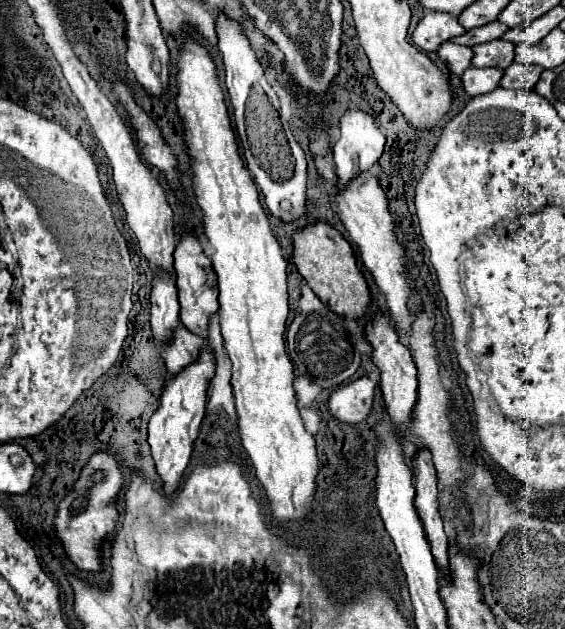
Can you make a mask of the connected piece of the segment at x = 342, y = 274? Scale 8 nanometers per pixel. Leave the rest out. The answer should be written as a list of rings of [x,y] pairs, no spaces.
[[[318,222],[300,230],[296,236],[292,236],[292,240],[294,240],[294,264],[298,266],[300,274],[314,290],[314,294],[328,305],[332,312],[352,320],[358,320],[364,314],[368,314],[372,304],[370,288],[366,284],[364,274],[356,266],[356,258],[350,244],[342,238],[338,230],[324,222]]]

